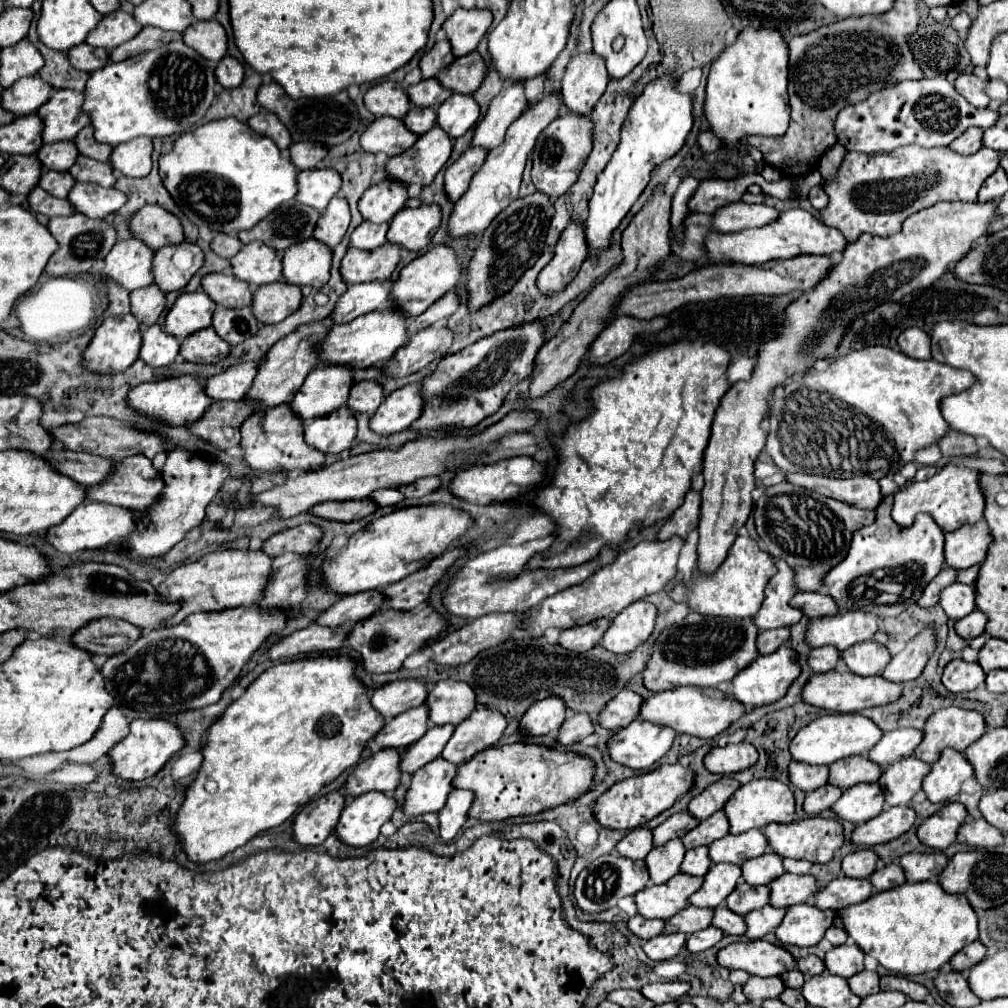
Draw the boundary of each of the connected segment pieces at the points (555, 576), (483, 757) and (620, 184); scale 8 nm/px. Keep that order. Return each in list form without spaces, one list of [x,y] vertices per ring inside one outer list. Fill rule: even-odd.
[[[548,535],[544,539],[534,539],[534,541],[526,541],[522,545],[510,547],[510,545],[502,545],[494,551],[488,553],[480,553],[478,557],[470,559],[460,573],[450,581],[450,587],[444,593],[444,605],[448,607],[450,613],[460,615],[460,617],[468,617],[468,619],[476,619],[482,617],[486,613],[508,613],[508,611],[518,611],[524,613],[530,607],[538,607],[548,595],[556,595],[576,583],[586,581],[590,575],[596,573],[596,569],[608,565],[610,561],[614,561],[614,557],[620,553],[620,549],[612,551],[608,547],[608,551],[604,551],[604,555],[600,555],[600,559],[592,559],[592,563],[584,563],[580,567],[560,567],[560,569],[532,569],[528,567],[530,559],[538,553],[542,553],[546,547],[552,547],[552,543],[556,541],[556,535]]]
[[[518,741],[510,745],[490,747],[478,753],[476,759],[462,763],[458,767],[454,787],[472,789],[476,793],[470,817],[480,821],[504,821],[510,817],[536,815],[540,811],[574,801],[576,797],[590,791],[594,773],[596,763],[586,755],[562,747]]]
[[[664,75],[664,79],[658,79],[644,89],[644,95],[636,99],[628,119],[624,121],[620,147],[616,149],[616,155],[612,155],[608,167],[598,175],[594,195],[588,205],[590,215],[586,219],[586,239],[592,249],[606,249],[610,245],[612,231],[646,189],[650,173],[684,147],[692,125],[692,93],[678,91],[678,77],[672,79],[672,75]]]

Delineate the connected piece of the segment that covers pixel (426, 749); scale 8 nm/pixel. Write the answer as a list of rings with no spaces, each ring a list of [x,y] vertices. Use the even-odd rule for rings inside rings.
[[[434,725],[432,729],[428,729],[428,733],[420,741],[416,741],[414,745],[400,751],[400,757],[402,757],[400,769],[404,773],[412,775],[414,771],[424,767],[432,759],[440,757],[440,753],[444,751],[444,745],[452,737],[454,729],[456,729],[454,725]]]

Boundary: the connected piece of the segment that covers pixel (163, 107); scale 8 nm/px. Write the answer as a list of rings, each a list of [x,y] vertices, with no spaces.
[[[172,41],[154,51],[130,57],[120,63],[110,61],[102,69],[90,73],[90,79],[84,91],[86,95],[84,111],[92,119],[94,139],[116,147],[140,135],[164,137],[164,135],[188,131],[194,123],[198,123],[204,117],[204,113],[212,105],[216,97],[216,85],[218,83],[214,75],[214,63],[208,63],[208,59],[204,59],[202,55],[196,55],[196,51],[192,51],[192,47],[188,47],[186,43]]]

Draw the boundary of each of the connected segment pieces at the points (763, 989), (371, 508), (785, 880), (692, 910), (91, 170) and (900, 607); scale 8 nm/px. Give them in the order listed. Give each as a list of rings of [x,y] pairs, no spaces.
[[[750,977],[750,981],[744,985],[744,995],[754,1001],[754,999],[770,999],[770,997],[780,997],[784,991],[784,981],[780,977]]]
[[[366,497],[366,499],[358,499],[358,501],[324,501],[324,503],[318,503],[316,507],[312,507],[310,511],[314,515],[326,517],[326,519],[356,521],[356,519],[362,519],[362,517],[374,513],[376,509],[378,509],[378,505],[374,501],[370,501],[370,497]]]
[[[784,873],[782,877],[774,879],[768,887],[770,887],[770,905],[784,909],[796,903],[812,901],[812,897],[818,893],[818,885],[812,875]]]
[[[688,905],[686,909],[682,909],[680,913],[676,913],[674,917],[670,917],[666,921],[664,933],[686,933],[692,935],[700,929],[706,929],[712,923],[712,909],[710,907],[692,907]]]
[[[84,155],[76,159],[76,163],[70,167],[70,173],[76,181],[98,183],[102,187],[114,187],[116,183],[110,163],[96,163],[96,159],[88,159]]]
[[[893,496],[880,503],[876,521],[854,533],[846,559],[824,577],[824,591],[836,599],[840,611],[870,611],[878,617],[900,615],[920,599],[924,587],[944,567],[944,531],[932,515],[920,513],[910,527],[900,527],[890,519],[892,503]]]

